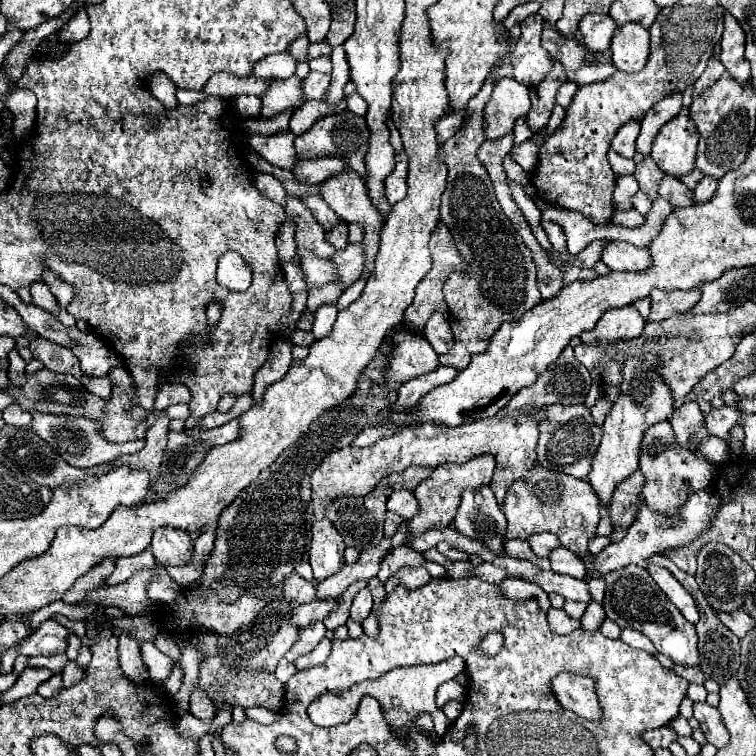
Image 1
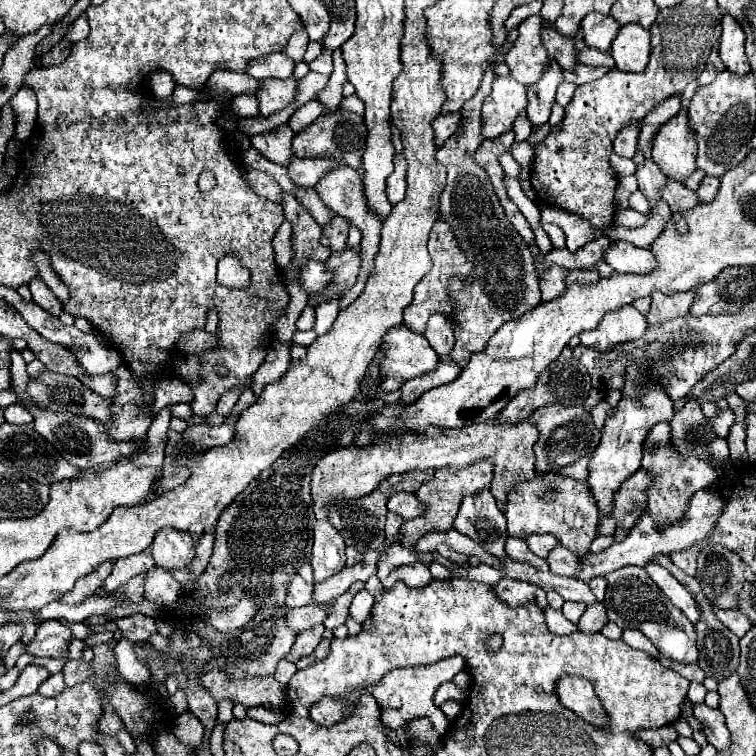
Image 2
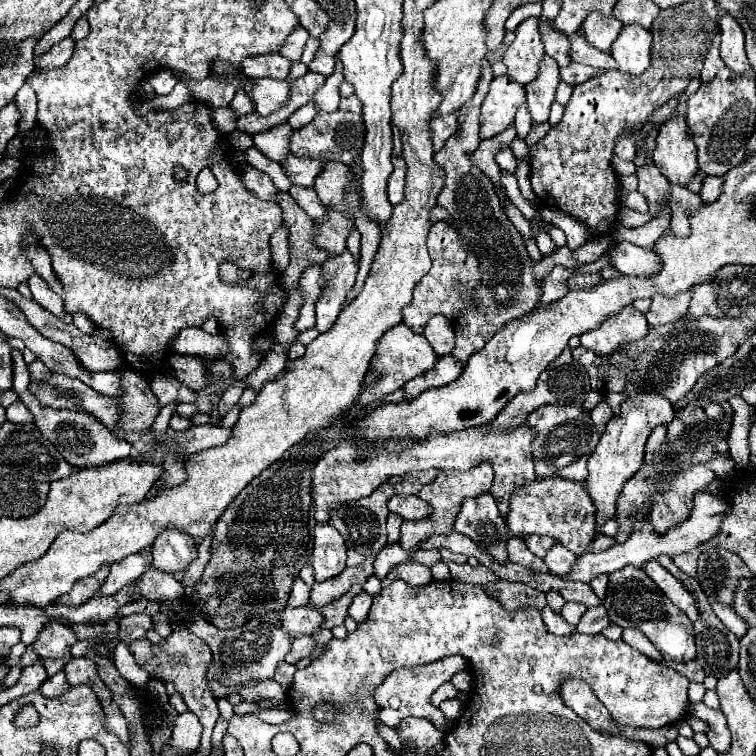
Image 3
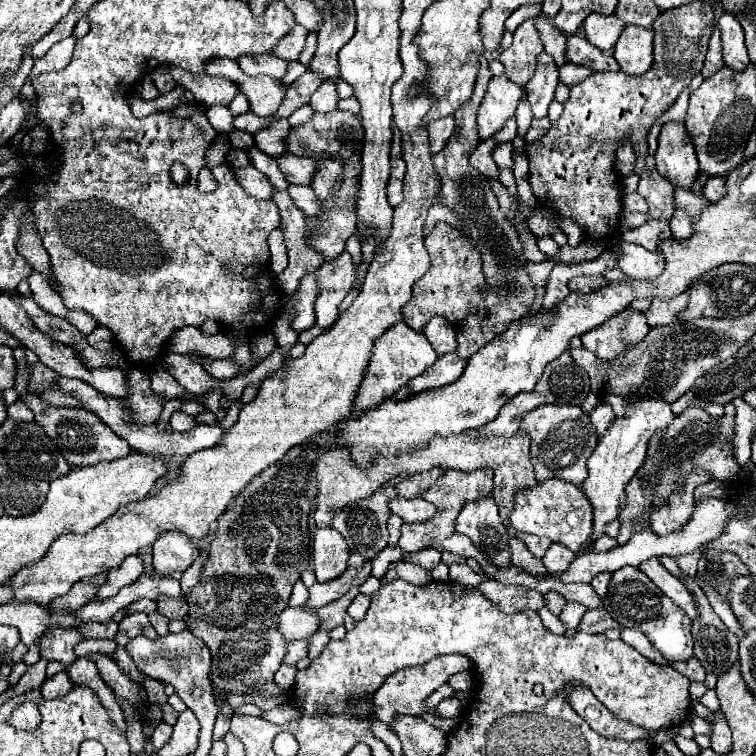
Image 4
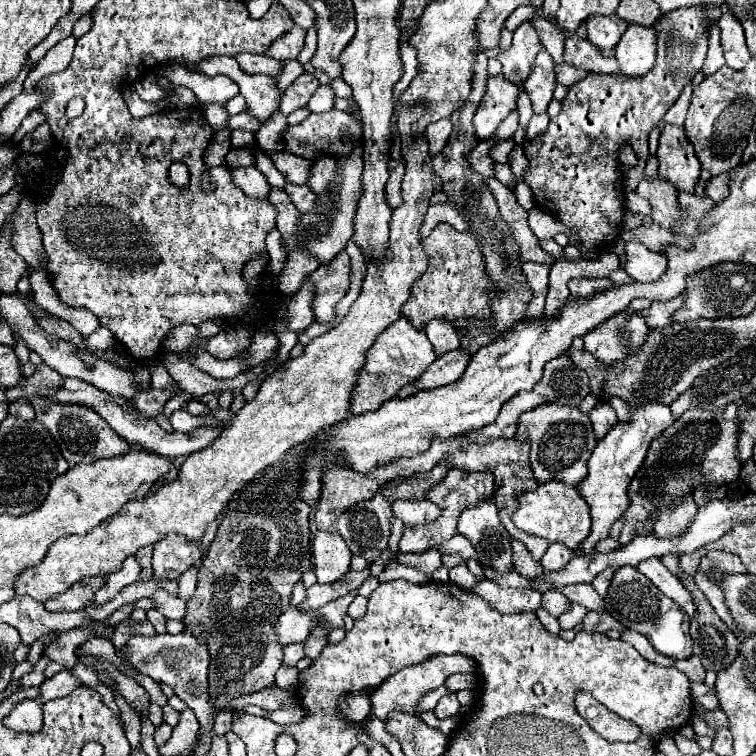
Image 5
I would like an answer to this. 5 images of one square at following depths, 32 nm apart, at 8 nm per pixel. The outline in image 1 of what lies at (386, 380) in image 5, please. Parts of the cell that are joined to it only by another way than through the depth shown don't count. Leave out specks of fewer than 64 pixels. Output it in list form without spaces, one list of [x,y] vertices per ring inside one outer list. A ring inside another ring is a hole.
[[[396,332],[390,336],[394,340],[394,350],[392,350],[392,358],[386,365],[386,385],[390,389],[398,390],[401,384],[426,374],[430,370],[438,368],[438,354],[434,352],[434,348],[430,346],[430,342],[422,336],[422,334],[410,334],[410,332]]]

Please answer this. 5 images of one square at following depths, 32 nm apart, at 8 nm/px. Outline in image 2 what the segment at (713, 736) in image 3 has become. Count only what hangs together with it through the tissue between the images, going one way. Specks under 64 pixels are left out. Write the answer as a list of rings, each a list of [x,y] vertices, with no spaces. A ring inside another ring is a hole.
[[[694,704],[694,716],[698,718],[698,722],[702,722],[702,732],[716,750],[724,750],[730,744],[728,728],[720,710],[710,708],[706,704]]]

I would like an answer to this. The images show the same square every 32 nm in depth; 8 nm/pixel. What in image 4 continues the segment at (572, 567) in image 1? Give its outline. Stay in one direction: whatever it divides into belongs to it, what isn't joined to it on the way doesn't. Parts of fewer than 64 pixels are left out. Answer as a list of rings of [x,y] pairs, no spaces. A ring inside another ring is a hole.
[[[552,544],[546,552],[546,556],[542,558],[542,562],[550,574],[562,574],[568,570],[568,566],[572,564],[574,558],[576,558],[576,554],[570,552],[568,548],[564,548],[564,544]]]

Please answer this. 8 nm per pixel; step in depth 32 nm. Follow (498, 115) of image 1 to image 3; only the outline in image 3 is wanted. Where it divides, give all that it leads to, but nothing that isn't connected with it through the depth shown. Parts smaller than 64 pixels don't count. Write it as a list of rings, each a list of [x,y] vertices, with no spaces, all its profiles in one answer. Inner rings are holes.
[[[496,76],[482,104],[480,136],[494,138],[500,132],[504,132],[512,124],[516,110],[524,102],[526,102],[526,90],[522,84],[510,80],[508,76]]]

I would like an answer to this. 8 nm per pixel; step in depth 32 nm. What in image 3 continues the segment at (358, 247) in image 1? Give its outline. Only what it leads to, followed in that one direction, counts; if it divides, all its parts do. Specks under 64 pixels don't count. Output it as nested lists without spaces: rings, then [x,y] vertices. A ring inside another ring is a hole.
[[[348,250],[338,256],[330,256],[322,264],[322,272],[324,272],[326,284],[324,284],[322,296],[318,298],[315,305],[315,327],[320,333],[328,332],[336,322],[348,290],[356,282],[358,258],[352,256]]]

